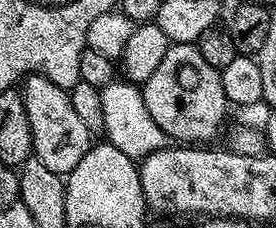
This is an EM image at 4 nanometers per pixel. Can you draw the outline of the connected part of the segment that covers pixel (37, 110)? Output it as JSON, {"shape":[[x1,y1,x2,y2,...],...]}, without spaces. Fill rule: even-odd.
{"shape":[[29,75,21,83,21,94,25,101,25,113,29,113,29,129,33,133,31,146,34,158,53,169,53,173,66,176,73,169,77,169,77,161,85,157,85,153,93,145,93,136,85,124,77,117,73,110,73,101,68,88,53,85,49,77,44,75]]}

